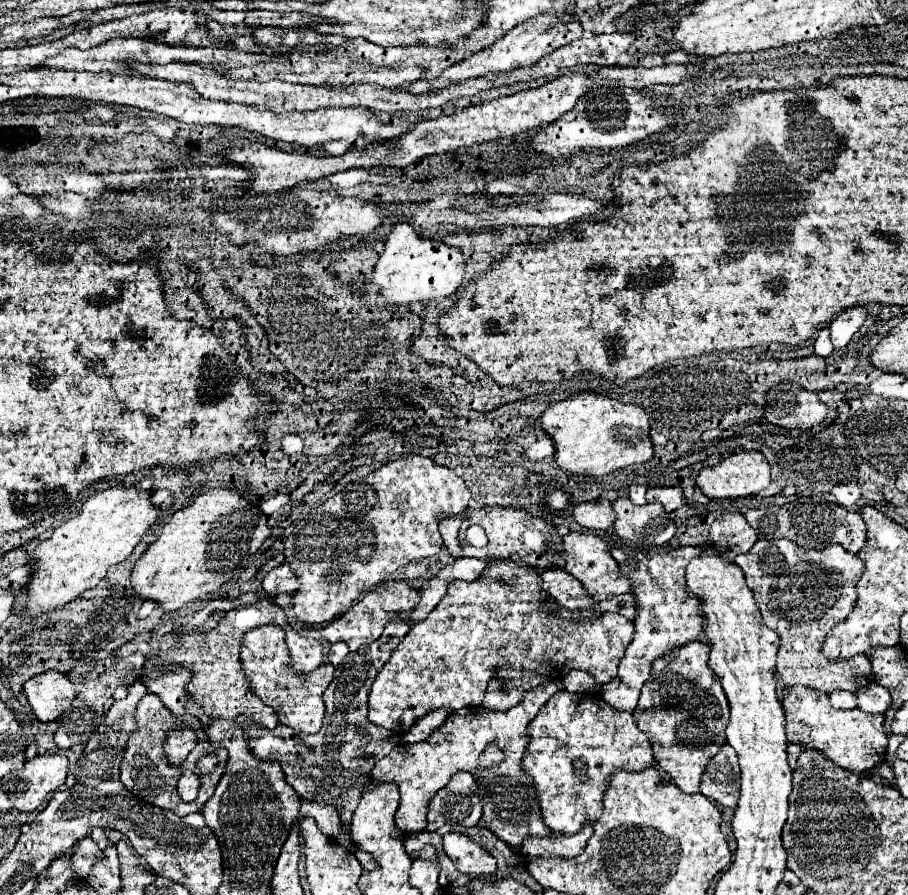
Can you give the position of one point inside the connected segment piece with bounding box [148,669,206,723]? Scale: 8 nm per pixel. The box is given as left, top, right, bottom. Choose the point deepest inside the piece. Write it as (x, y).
(171, 688)

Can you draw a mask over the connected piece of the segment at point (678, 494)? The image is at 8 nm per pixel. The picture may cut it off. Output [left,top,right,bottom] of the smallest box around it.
[646,487,686,513]

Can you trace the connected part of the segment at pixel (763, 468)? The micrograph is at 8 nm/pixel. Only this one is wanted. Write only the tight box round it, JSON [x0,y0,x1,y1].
[696,451,770,499]

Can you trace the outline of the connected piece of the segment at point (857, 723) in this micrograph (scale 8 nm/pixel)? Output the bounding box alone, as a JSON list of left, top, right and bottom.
[782,685,888,773]

